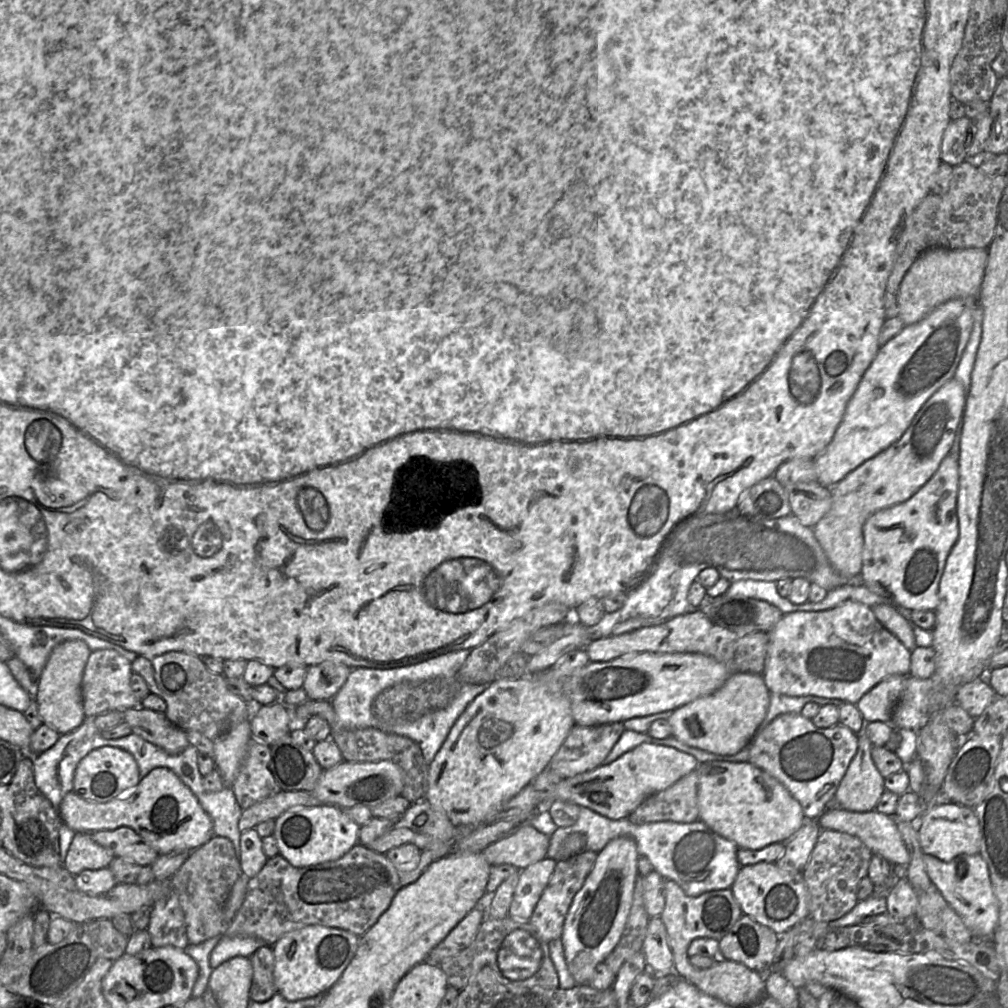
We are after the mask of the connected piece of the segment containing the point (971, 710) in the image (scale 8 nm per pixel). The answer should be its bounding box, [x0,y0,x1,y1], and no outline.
[955,678,996,719]

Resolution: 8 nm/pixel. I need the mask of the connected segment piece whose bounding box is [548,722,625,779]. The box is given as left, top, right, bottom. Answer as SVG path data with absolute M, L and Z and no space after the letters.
M622 722L596 726L574 725L548 768L562 779L593 770L602 765L624 730Z

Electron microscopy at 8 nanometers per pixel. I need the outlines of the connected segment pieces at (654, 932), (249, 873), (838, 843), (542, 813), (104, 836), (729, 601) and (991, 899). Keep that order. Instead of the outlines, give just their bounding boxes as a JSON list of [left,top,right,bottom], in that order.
[[643,916,674,977],[239,828,268,879],[802,829,872,922],[530,806,741,897],[91,827,159,866],[696,595,783,633],[923,853,999,937]]

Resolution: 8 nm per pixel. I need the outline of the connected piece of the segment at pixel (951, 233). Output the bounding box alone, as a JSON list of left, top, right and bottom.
[884,159,1007,318]

